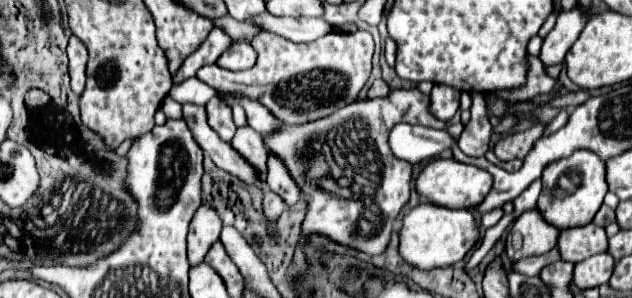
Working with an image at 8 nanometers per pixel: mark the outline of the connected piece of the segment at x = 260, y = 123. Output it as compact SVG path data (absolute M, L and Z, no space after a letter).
M236 93L226 95L226 97L230 99L232 105L240 105L246 111L248 125L256 129L260 135L272 133L272 129L280 129L280 125L284 125L284 121L276 121L276 117L272 117L272 113L268 113L268 109L260 105L260 101L252 101L248 97L236 97Z

